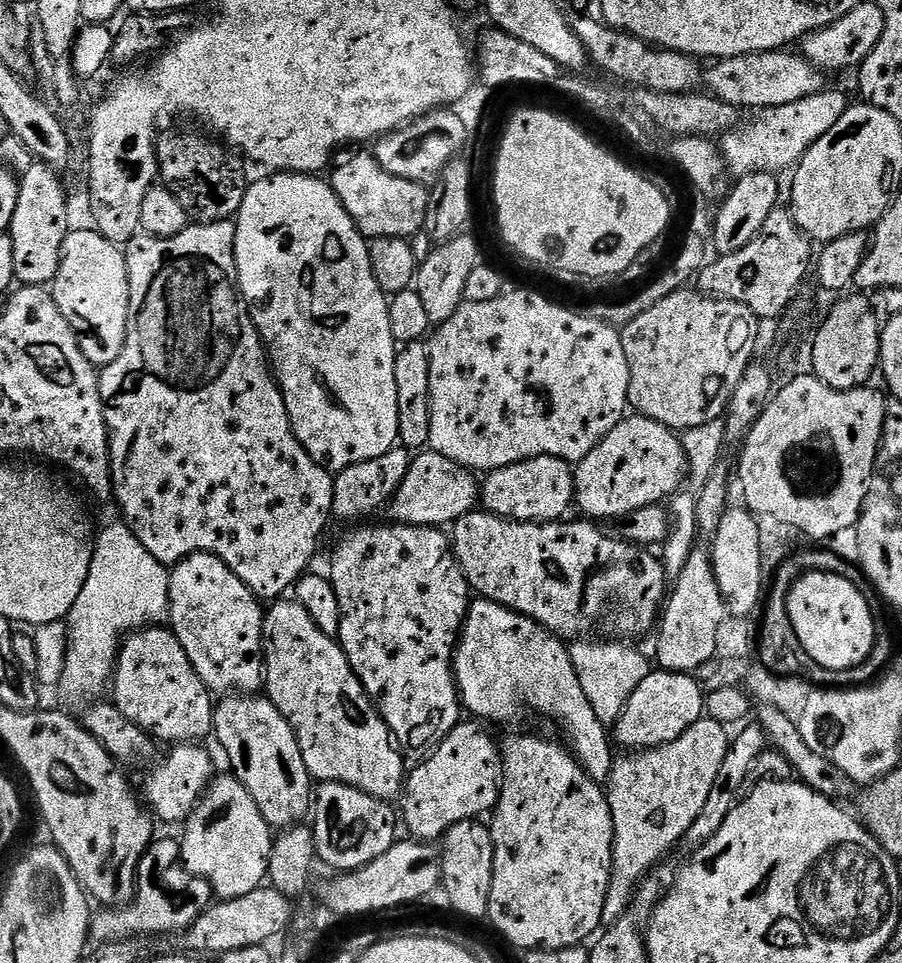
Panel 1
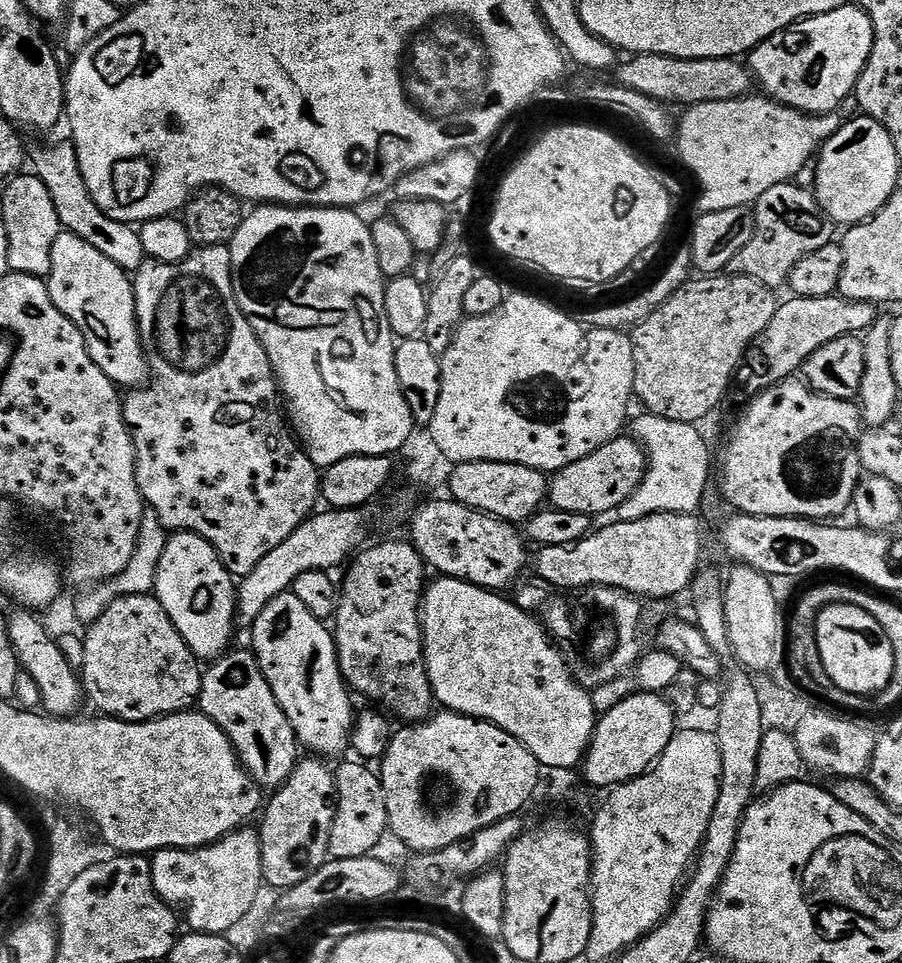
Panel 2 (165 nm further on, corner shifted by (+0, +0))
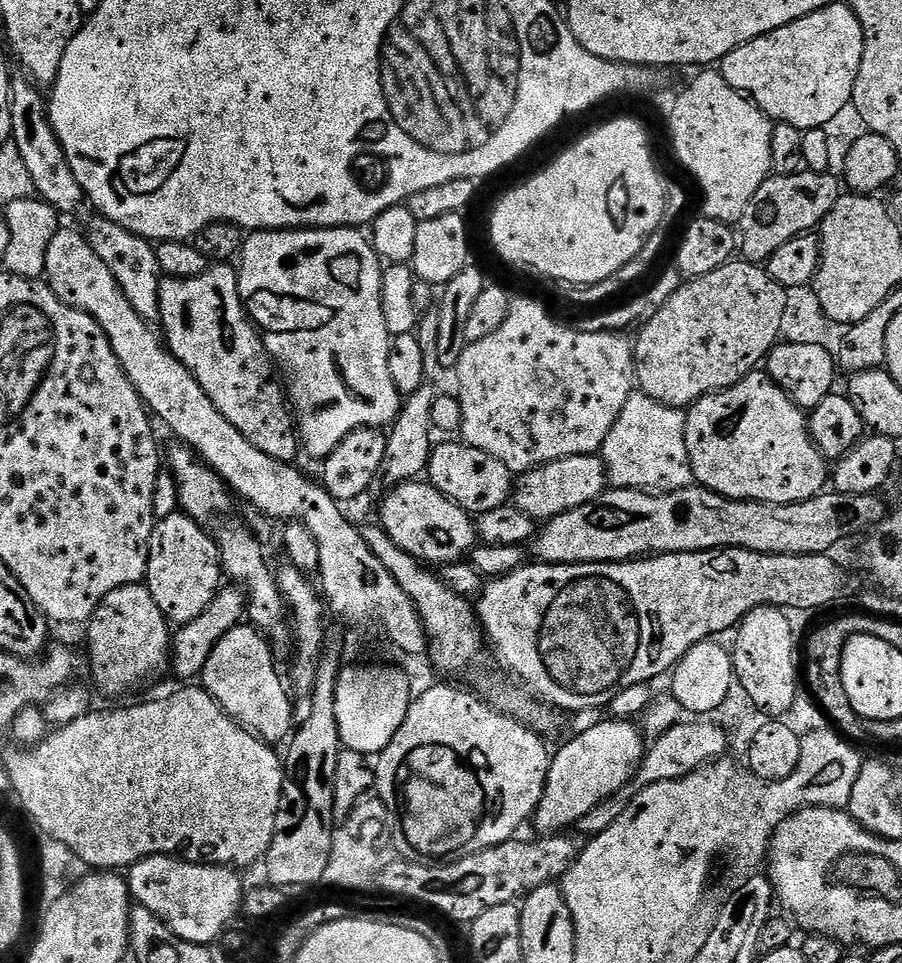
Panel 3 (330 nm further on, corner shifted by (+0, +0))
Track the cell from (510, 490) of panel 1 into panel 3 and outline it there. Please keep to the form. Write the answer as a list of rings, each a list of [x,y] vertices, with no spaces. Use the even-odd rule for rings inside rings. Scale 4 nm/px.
[[[463,442],[433,447],[426,471],[433,488],[450,498],[463,512],[479,514],[507,505],[514,487],[514,473],[502,461]]]

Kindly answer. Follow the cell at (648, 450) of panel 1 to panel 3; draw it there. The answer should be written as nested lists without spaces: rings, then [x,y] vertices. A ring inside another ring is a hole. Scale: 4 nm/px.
[[[599,455],[571,456],[531,468],[528,472],[521,472],[515,477],[511,499],[518,511],[524,511],[535,522],[547,522],[574,510],[578,506],[586,506],[586,502],[594,502],[609,487],[608,472],[604,469],[603,459]]]

